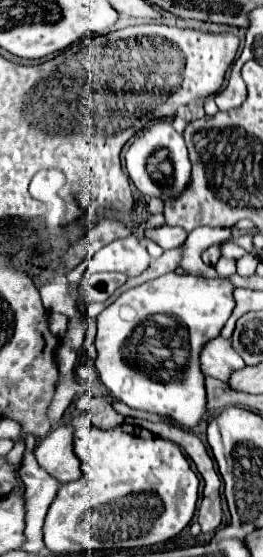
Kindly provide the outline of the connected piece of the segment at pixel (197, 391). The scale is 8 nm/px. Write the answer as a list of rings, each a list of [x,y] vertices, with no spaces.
[[[219,258],[217,278],[201,278],[193,274],[163,274],[155,280],[149,280],[137,288],[123,292],[113,304],[109,304],[97,316],[97,360],[95,370],[101,382],[111,390],[111,394],[127,404],[133,410],[145,410],[165,418],[173,418],[177,424],[193,428],[205,414],[205,376],[199,370],[199,352],[205,340],[219,336],[223,324],[235,308],[233,282],[229,280],[235,274],[235,260]]]

